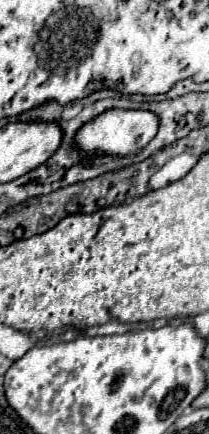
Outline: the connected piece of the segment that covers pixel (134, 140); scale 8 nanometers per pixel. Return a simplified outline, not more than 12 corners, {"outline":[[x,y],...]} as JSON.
{"outline":[[111,108],[75,134],[81,160],[135,156],[157,134],[147,110]]}

